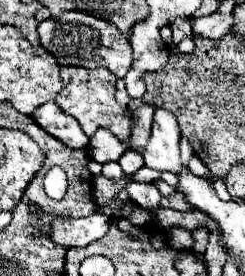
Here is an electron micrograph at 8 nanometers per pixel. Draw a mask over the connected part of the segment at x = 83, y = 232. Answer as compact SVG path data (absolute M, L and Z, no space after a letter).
M92 213L88 217L82 219L54 219L54 241L58 241L58 245L64 247L86 247L88 243L100 239L102 235L106 235L110 225L110 217L102 215L102 213Z

